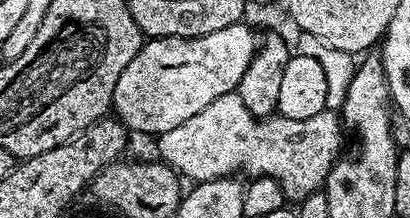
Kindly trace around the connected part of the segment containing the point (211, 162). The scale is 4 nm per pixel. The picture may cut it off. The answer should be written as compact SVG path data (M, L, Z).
M238 91L225 94L221 98L217 98L217 102L209 102L209 106L205 106L205 110L201 110L201 114L193 114L193 118L185 118L185 122L181 122L181 126L173 126L173 130L165 130L158 133L157 140L159 140L159 154L158 159L169 167L174 168L180 177L191 179L191 182L198 182L200 180L216 180L222 176L234 177L236 174L243 174L239 172L248 172L248 177L254 178L257 176L268 176L274 180L279 181L283 188L283 195L288 201L295 200L294 202L302 202L307 196L320 191L327 183L327 176L331 172L337 157L340 155L341 149L339 147L343 144L343 136L339 133L341 129L341 120L338 115L335 116L331 110L324 110L319 112L313 118L285 118L278 114L272 114L266 118L260 118L253 115L251 111L245 106L245 102L241 102Z

